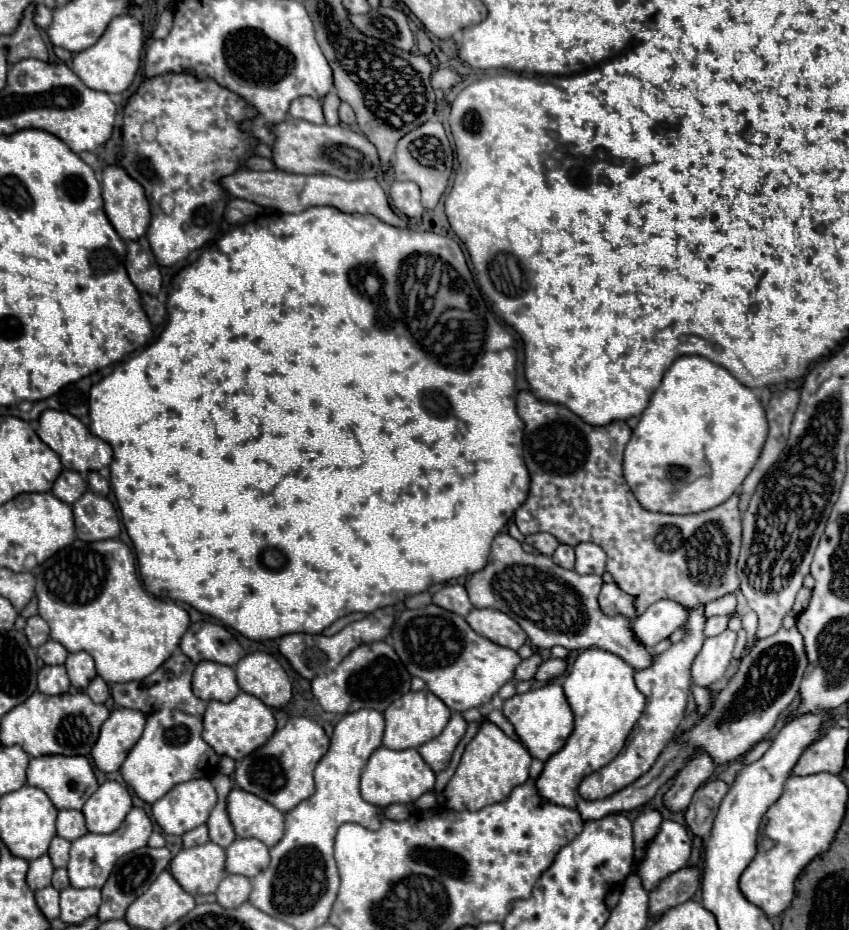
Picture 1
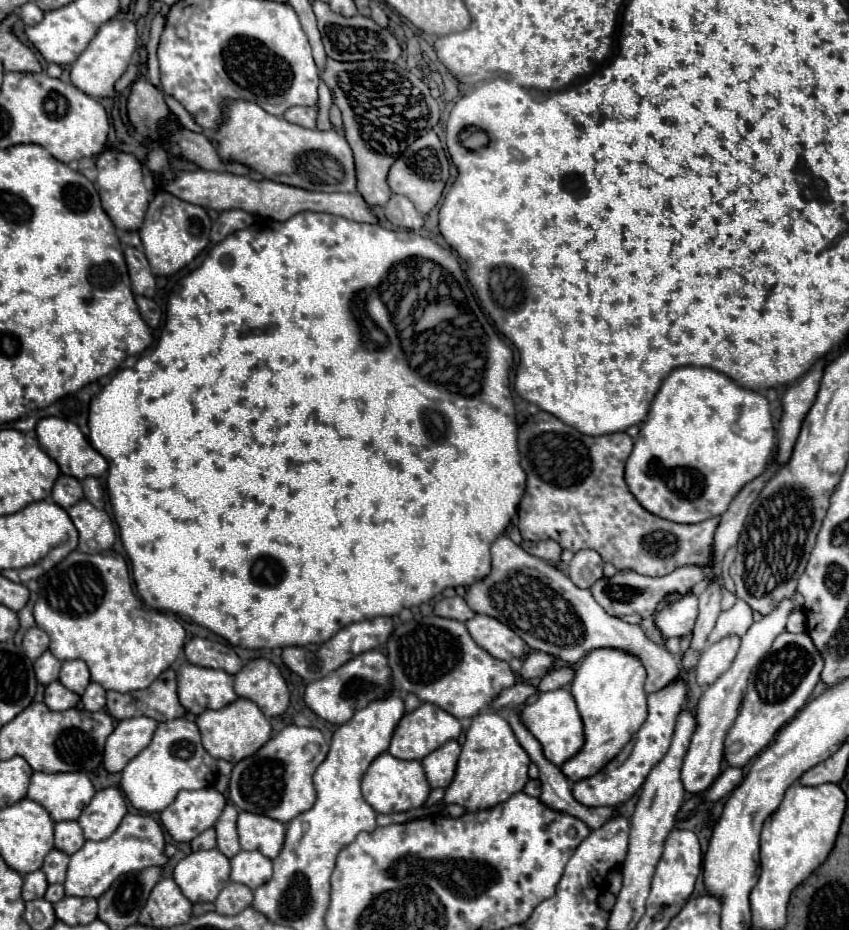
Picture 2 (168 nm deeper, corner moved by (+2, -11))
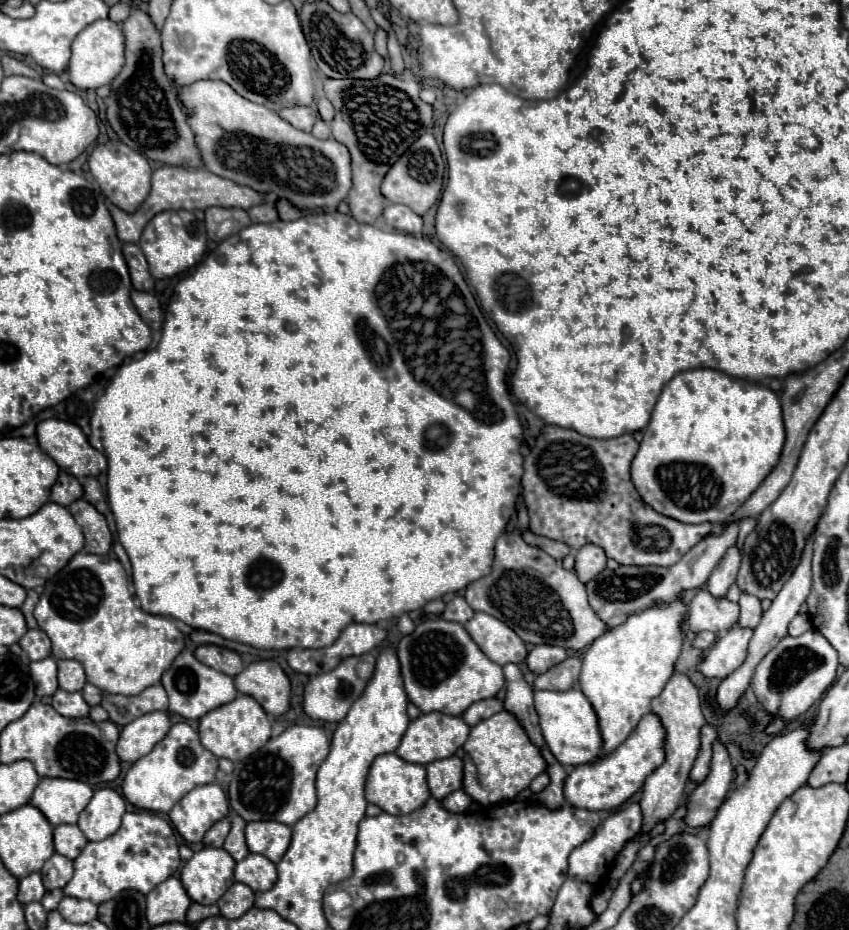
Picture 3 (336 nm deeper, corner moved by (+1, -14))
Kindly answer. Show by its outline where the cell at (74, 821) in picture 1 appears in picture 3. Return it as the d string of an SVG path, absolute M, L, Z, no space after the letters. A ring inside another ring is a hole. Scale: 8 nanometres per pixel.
M67 824L55 826L53 838L55 838L55 852L67 856L69 860L75 860L83 850L83 846L87 844L87 838L79 830L79 826L67 826Z

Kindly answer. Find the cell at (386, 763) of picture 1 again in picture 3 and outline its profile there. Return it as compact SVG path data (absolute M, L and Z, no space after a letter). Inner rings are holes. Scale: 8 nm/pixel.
M393 752L381 754L371 764L367 784L365 784L365 796L367 796L367 802L377 804L381 810L389 814L411 814L413 810L421 808L431 798L427 790L427 772L421 764L405 762Z

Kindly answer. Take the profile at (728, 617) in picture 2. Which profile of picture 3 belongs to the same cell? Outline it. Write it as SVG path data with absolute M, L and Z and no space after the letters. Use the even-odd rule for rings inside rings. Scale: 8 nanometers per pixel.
M741 594L739 604L741 604L739 626L743 626L743 628L755 628L761 622L761 616L763 616L761 600L751 596L751 594Z

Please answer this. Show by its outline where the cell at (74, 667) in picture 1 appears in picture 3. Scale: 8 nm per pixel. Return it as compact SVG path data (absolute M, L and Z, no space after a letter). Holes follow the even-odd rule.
M59 660L57 662L57 676L59 676L59 688L67 690L67 692L75 692L75 690L83 690L87 678L85 678L85 670L77 660Z

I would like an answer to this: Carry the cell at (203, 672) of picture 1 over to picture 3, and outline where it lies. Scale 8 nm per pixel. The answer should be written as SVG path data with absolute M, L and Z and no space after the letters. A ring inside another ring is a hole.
M183 650L175 658L171 668L163 674L161 684L165 686L167 696L169 696L169 710L183 716L183 718L187 718L187 720L199 720L203 714L231 702L237 696L233 678L223 674L223 672L217 672L217 670L205 666L205 664L201 664L193 656L191 650Z

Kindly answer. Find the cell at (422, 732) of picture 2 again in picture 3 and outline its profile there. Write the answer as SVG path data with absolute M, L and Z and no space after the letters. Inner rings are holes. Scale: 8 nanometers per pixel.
M431 712L431 714L421 714L417 720L413 720L399 744L399 748L395 750L397 756L401 756L407 762L413 764L429 764L435 760L443 760L453 756L467 740L469 736L469 726L459 718L459 716L449 716L443 712Z

